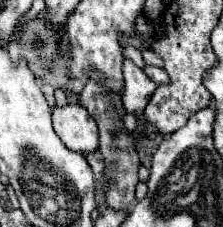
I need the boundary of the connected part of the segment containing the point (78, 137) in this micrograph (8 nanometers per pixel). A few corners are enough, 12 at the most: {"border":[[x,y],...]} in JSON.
{"border":[[82,105],[54,107],[54,131],[66,147],[98,147],[98,127]]}

